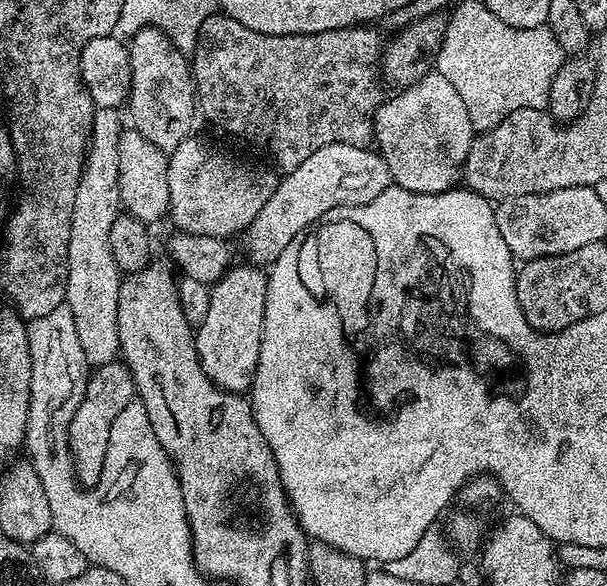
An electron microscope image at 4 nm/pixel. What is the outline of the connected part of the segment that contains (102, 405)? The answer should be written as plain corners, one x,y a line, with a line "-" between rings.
125,362
105,363
89,372
86,391
82,394
80,405
68,425
69,453
74,461
74,473
83,488
94,487
100,481
112,423
128,404
135,402
135,399
133,373

